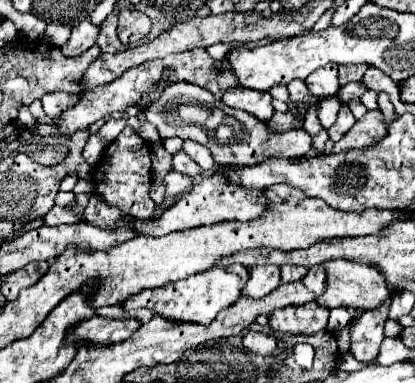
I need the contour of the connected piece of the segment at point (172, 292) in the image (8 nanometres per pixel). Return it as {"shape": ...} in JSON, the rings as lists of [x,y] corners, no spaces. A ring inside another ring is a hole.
{"shape":[[[230,264],[226,268],[218,266],[214,270],[202,272],[202,274],[194,274],[194,278],[186,278],[182,282],[170,282],[158,290],[142,290],[142,294],[134,294],[134,298],[128,298],[124,302],[126,310],[132,308],[148,308],[158,316],[170,318],[170,320],[184,320],[184,322],[198,322],[208,326],[220,310],[230,308],[240,296],[242,296],[242,288],[248,282],[250,272],[246,266],[242,264]]]}

